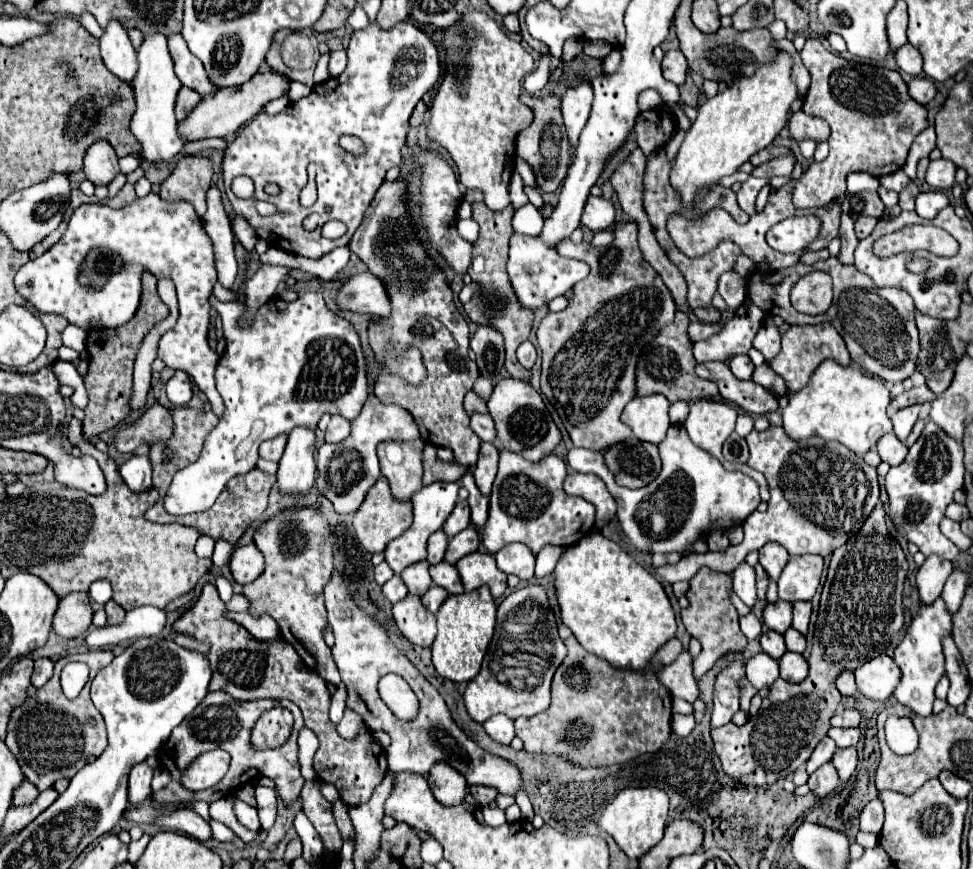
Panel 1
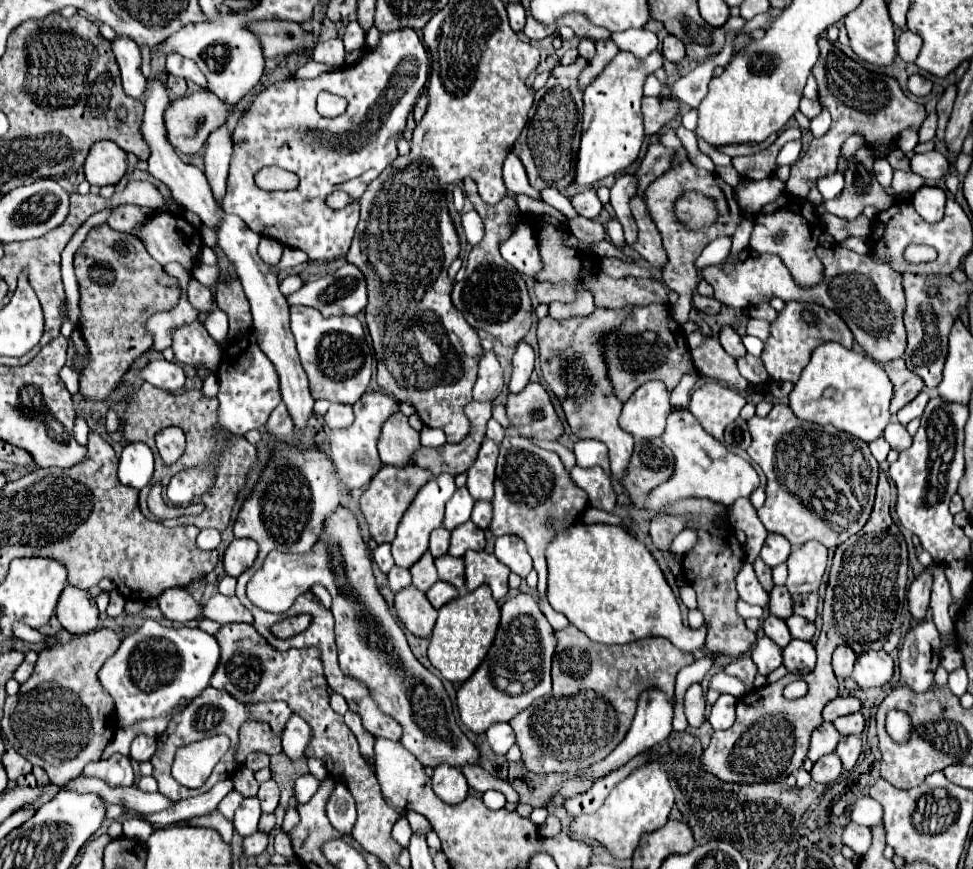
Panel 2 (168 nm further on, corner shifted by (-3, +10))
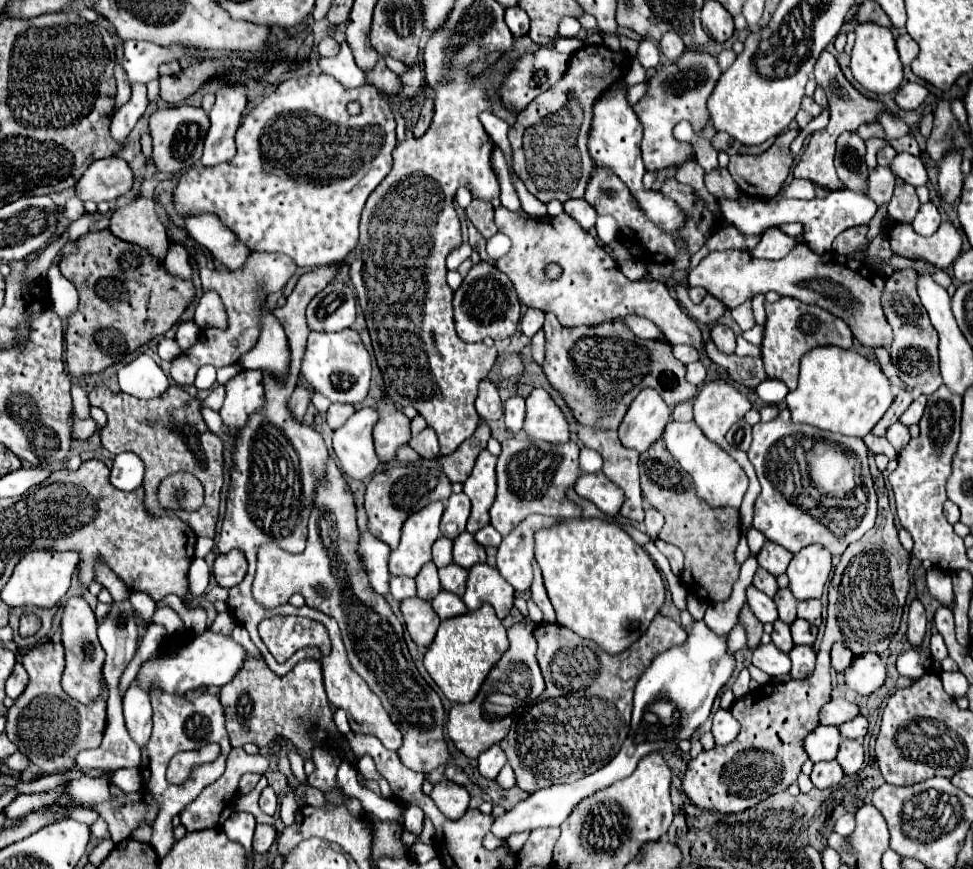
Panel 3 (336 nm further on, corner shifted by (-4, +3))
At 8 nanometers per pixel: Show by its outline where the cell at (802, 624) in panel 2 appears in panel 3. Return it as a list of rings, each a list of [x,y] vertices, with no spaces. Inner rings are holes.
[[[796,619],[792,623],[792,639],[796,645],[812,645],[816,641],[816,633],[818,633],[818,627],[810,625],[804,619]]]

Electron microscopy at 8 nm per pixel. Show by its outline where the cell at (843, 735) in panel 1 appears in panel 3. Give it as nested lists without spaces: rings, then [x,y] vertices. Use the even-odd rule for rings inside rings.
[[[858,715],[858,717],[850,719],[850,721],[846,721],[844,725],[840,725],[840,733],[842,733],[844,739],[862,741],[864,735],[866,735],[866,731],[868,731],[868,721],[862,715]]]

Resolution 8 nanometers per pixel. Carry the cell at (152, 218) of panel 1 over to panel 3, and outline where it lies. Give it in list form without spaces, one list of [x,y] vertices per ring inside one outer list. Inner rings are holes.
[[[191,318],[181,320],[175,336],[176,343],[180,345],[180,349],[188,351],[196,343],[196,339],[200,336],[200,331],[200,328]]]

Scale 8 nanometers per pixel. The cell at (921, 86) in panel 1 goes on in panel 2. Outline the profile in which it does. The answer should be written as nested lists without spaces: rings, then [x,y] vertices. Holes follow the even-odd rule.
[[[913,74],[913,76],[909,76],[909,82],[907,82],[909,92],[915,96],[927,96],[931,92],[931,86],[933,86],[933,82],[923,74]]]

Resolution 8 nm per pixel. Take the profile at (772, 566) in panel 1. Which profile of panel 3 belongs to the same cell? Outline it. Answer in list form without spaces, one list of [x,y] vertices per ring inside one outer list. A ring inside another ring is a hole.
[[[770,541],[764,543],[764,547],[760,549],[760,553],[756,555],[758,559],[758,565],[764,567],[768,573],[772,573],[774,577],[782,575],[786,569],[788,569],[788,563],[792,559],[792,553],[782,549],[780,545],[774,545]]]

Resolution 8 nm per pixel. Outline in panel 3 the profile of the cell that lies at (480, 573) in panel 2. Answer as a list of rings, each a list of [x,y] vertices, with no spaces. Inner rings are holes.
[[[480,563],[468,571],[466,593],[462,599],[468,611],[476,611],[484,603],[490,603],[496,609],[496,615],[504,619],[514,607],[514,589],[494,567]]]

